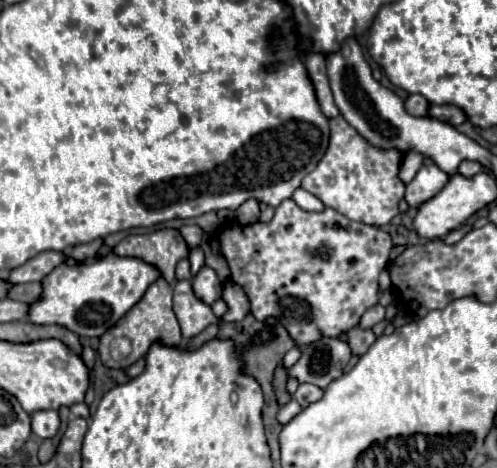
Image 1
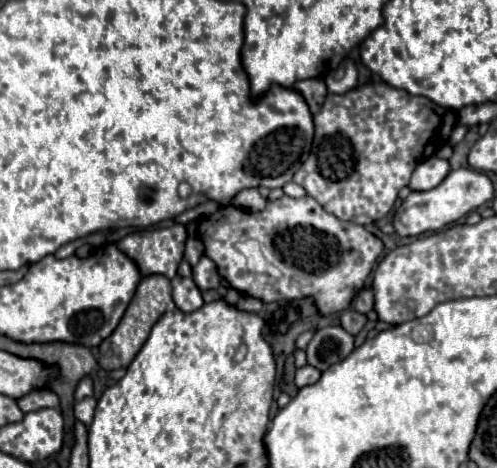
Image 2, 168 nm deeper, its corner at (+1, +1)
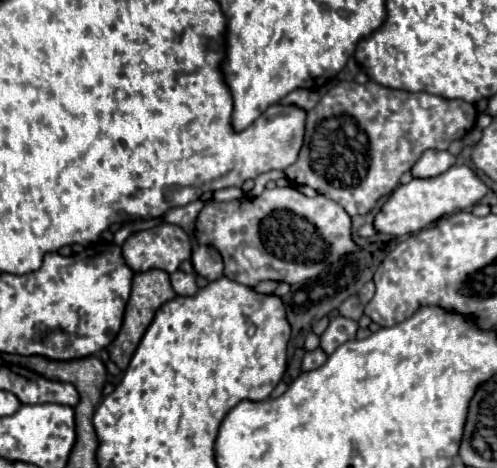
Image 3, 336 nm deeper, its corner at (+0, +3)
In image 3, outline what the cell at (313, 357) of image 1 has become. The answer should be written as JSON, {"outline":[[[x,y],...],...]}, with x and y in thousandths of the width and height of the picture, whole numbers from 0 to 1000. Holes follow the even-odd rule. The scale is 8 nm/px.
{"outline":[[[672,677],[664,686],[664,694],[660,694],[660,703],[644,720],[644,746],[656,759],[668,759],[688,733],[712,724],[716,707],[720,707],[720,690],[716,686],[696,682],[696,677]]]}

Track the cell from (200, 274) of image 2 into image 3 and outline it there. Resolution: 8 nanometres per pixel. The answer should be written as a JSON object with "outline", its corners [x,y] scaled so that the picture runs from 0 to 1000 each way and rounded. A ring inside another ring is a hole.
{"outline":[[[402,524],[390,532],[386,541],[386,566],[394,588],[419,596],[419,600],[435,600],[447,592],[447,549],[431,528],[419,524]]]}

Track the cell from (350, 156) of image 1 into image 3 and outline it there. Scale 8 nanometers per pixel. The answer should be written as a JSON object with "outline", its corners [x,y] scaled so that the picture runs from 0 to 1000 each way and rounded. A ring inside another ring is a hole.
{"outline":[[[684,173],[644,220],[620,237],[616,293],[604,335],[571,370],[596,395],[620,395],[660,425],[676,429],[700,459],[740,459],[765,421],[785,417],[805,378],[833,357],[857,318],[901,318],[918,297],[930,297],[958,263],[958,229],[926,212],[889,212],[865,199],[825,199],[773,186],[757,173],[720,182],[716,173]]]}

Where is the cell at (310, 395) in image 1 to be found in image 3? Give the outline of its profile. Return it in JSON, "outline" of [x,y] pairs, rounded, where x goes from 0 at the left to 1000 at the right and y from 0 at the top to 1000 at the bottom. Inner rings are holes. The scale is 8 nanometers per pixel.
{"outline":[[[636,746],[636,750],[624,750],[612,759],[608,767],[608,793],[628,793],[628,788],[640,788],[644,780],[652,780],[656,771],[656,754],[648,746]]]}

